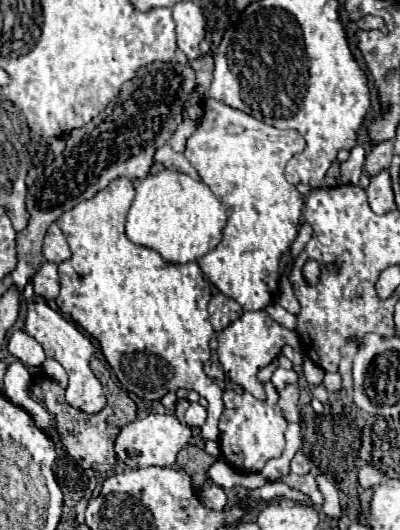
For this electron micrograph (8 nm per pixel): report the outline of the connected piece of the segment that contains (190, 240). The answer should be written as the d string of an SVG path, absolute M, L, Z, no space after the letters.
M162 169L156 175L138 179L134 189L136 199L126 221L126 235L132 243L158 251L170 263L190 263L198 261L222 239L228 209L202 181L172 169Z

